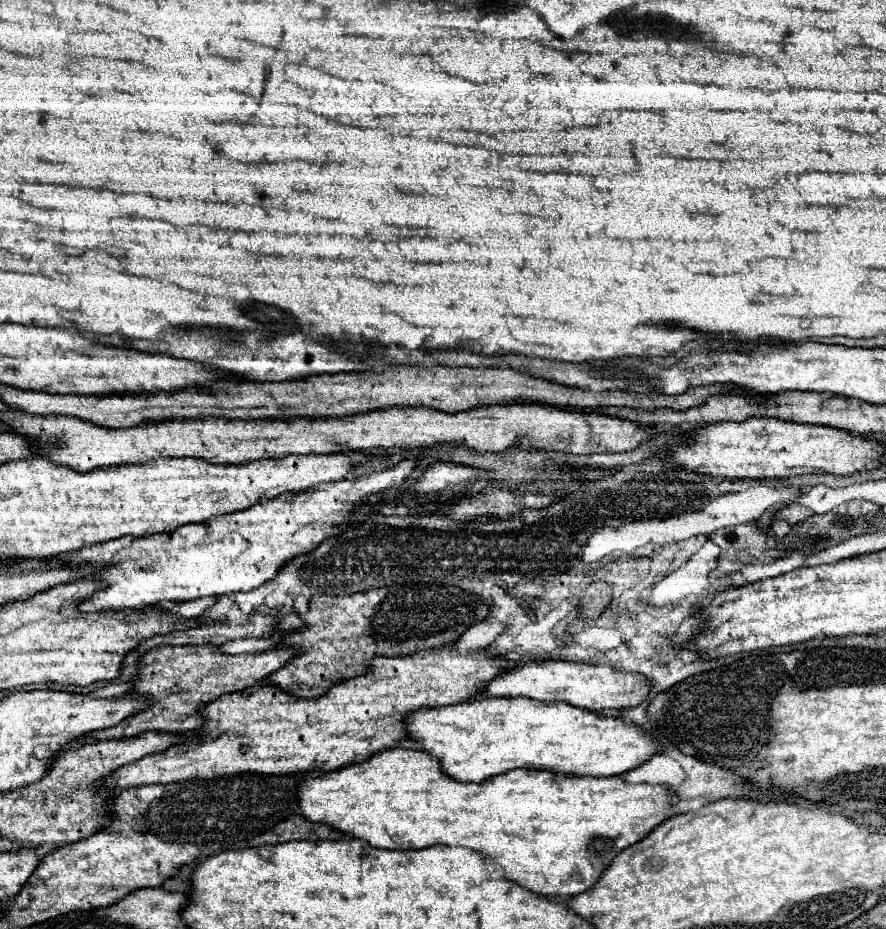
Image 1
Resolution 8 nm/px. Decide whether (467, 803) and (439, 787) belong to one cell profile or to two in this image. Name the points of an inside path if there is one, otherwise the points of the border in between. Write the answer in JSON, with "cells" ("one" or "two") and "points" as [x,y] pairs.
{"cells":"one","points":[[452,801]]}

